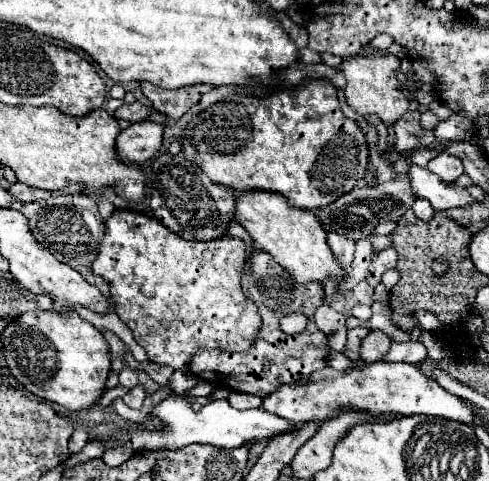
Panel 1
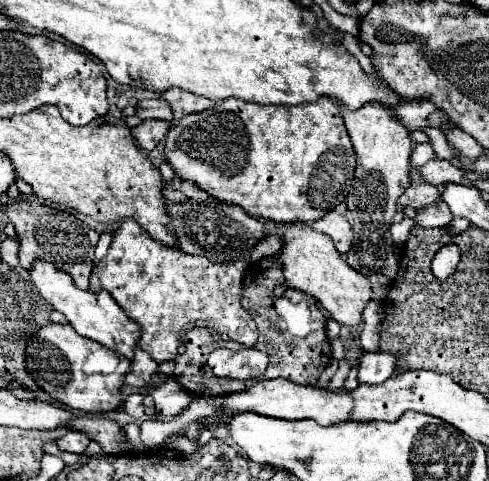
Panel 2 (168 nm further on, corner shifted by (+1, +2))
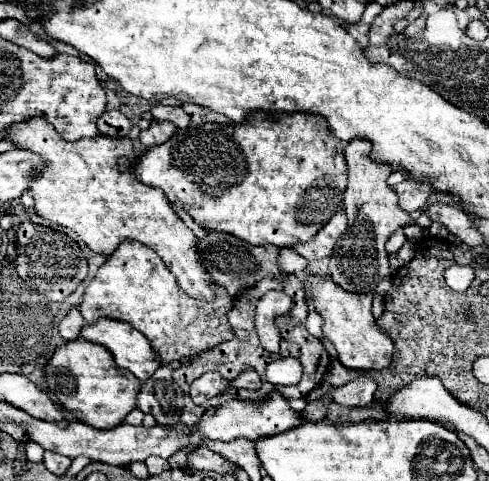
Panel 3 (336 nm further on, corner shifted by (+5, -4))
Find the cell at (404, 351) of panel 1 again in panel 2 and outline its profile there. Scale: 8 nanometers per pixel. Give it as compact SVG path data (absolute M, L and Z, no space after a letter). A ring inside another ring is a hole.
M366 352L360 360L358 382L360 384L382 384L394 374L394 356L384 352Z

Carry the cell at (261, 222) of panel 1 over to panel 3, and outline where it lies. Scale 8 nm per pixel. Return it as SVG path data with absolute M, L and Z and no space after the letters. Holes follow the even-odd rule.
M308 274L306 282L308 300L312 308L324 318L324 338L328 338L334 344L340 362L354 370L382 370L390 366L394 344L376 326L376 318L372 316L372 294L354 294L342 290L326 274Z

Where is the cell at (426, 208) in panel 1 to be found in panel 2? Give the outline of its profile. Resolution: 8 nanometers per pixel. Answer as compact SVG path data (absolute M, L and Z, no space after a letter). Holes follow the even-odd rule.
M436 202L434 206L426 206L426 208L418 210L414 220L416 220L416 224L420 224L424 228L442 228L442 226L450 224L452 212L444 202Z

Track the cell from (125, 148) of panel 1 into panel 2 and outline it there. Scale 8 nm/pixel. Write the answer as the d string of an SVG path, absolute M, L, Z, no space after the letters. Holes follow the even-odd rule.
M144 120L140 126L132 128L132 134L136 136L136 142L142 150L150 152L154 150L154 146L166 136L166 132L170 130L172 122L162 122L162 120Z

